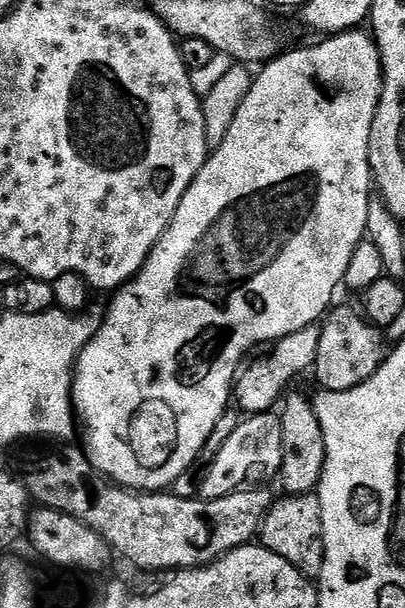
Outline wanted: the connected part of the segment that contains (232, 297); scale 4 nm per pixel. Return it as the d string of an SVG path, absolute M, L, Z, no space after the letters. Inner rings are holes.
M359 28L349 29L347 33L334 33L317 41L320 42L309 49L281 52L279 57L272 58L259 70L261 73L255 74L246 99L242 99L242 107L238 107L238 115L234 115L234 123L230 123L230 131L226 131L226 139L222 139L222 143L209 152L208 162L198 171L186 195L182 195L182 203L178 203L178 211L170 227L152 248L140 272L113 296L117 297L113 299L112 306L107 306L100 330L91 337L76 360L72 404L82 437L84 433L82 448L94 468L109 481L115 481L126 489L167 490L183 473L193 468L192 464L197 464L206 439L210 439L210 431L214 431L214 423L222 419L224 410L233 400L236 379L245 364L244 356L255 345L267 346L281 341L294 331L302 331L302 327L317 324L329 312L336 288L340 289L344 284L346 269L356 245L365 240L367 205L374 197L370 131L380 102L380 89L384 85L380 52L371 32Z

